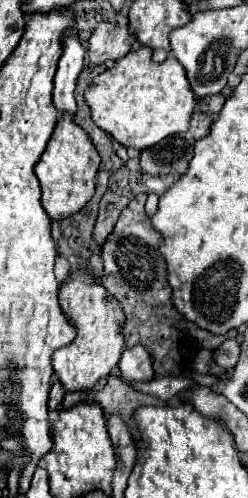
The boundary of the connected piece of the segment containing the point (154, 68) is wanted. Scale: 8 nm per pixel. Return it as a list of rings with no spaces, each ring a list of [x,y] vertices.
[[[146,46],[130,50],[124,58],[116,60],[114,66],[110,66],[106,72],[96,76],[92,80],[92,84],[86,88],[84,96],[90,106],[90,118],[94,120],[94,124],[98,124],[98,128],[102,128],[118,144],[122,144],[126,148],[134,146],[136,150],[152,148],[166,136],[186,132],[188,124],[190,124],[190,116],[196,110],[196,98],[188,86],[182,64],[172,56],[168,60],[164,60],[162,64],[152,62],[152,50],[148,50]]]

